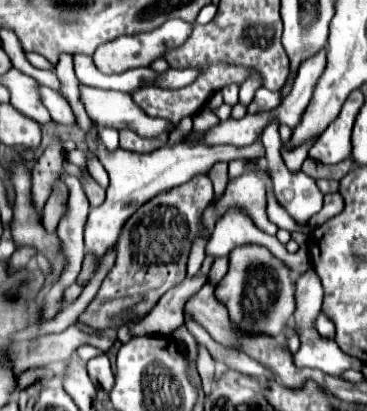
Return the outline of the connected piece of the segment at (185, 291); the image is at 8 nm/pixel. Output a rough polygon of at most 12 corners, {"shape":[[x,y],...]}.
{"shape":[[207,276],[185,278],[163,294],[155,310],[129,328],[131,336],[171,334],[183,306],[207,284]]}

